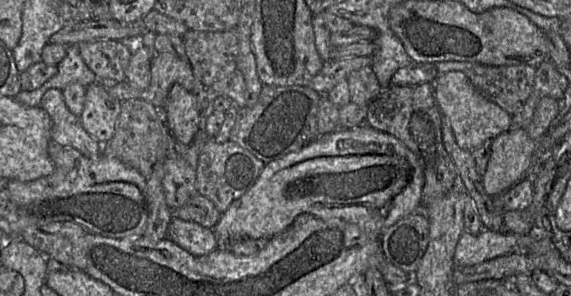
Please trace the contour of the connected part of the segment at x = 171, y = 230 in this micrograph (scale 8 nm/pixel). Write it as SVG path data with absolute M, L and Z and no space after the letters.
M173 218L167 230L167 239L195 256L208 255L217 249L213 229L193 221Z

